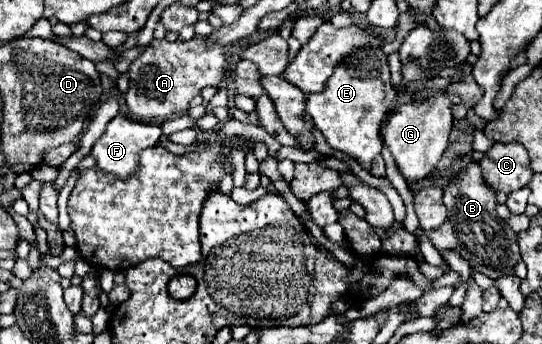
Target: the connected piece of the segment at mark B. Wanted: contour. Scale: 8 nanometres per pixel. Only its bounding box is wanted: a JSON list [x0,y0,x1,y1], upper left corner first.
[426,160,520,278]

